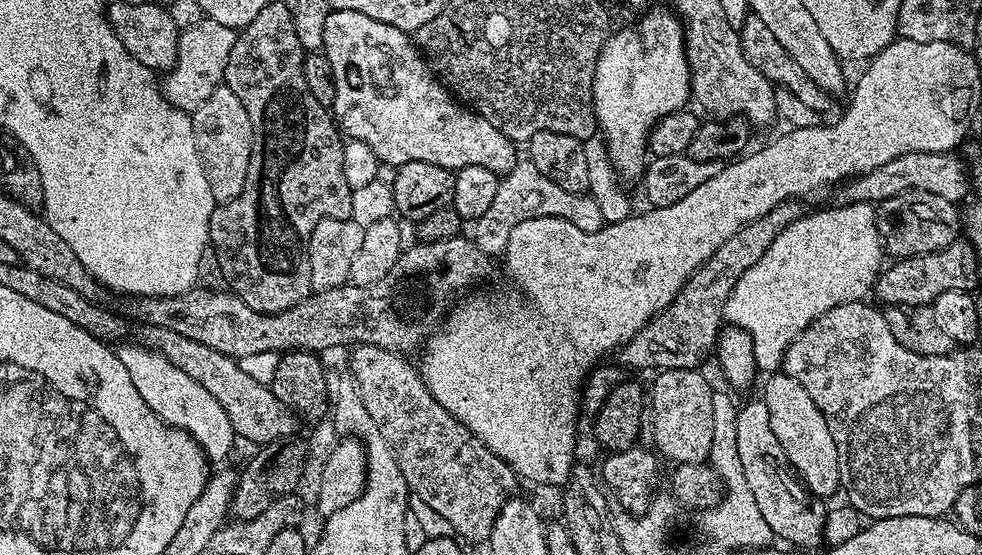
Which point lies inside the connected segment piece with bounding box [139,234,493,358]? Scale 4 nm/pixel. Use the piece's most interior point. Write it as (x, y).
(399, 312)

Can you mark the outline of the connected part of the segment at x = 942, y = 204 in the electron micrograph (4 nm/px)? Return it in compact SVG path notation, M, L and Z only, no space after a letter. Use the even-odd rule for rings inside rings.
M903 192L894 198L886 198L875 205L876 225L885 253L892 258L924 256L950 246L962 236L962 212L959 207L938 194Z

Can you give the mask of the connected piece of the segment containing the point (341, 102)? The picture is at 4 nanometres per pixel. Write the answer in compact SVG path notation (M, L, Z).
M332 10L329 11L326 18L326 34L324 35L324 46L322 53L330 62L334 82L334 100L330 111L343 135L348 140L357 140L370 146L370 150L377 156L379 162L402 165L406 162L434 162L443 168L459 170L466 166L486 166L486 170L494 170L497 174L509 172L518 162L516 156L517 145L502 130L490 126L486 118L482 118L478 113L473 112L471 108L460 103L439 79L434 75L429 63L424 59L419 48L416 47L413 37L409 33L398 30L394 26L386 26L386 22L378 22L374 18L366 18L358 10Z

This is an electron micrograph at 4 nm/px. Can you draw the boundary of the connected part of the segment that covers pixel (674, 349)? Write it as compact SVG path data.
M787 200L779 204L774 210L770 210L768 216L758 218L738 234L726 238L722 246L712 257L694 273L682 286L682 290L657 316L653 316L634 338L630 338L627 344L619 349L619 363L625 369L631 368L694 368L699 369L704 359L713 355L716 342L720 339L722 325L725 323L724 307L742 274L770 250L770 242L786 226L805 215L805 205L798 200Z

